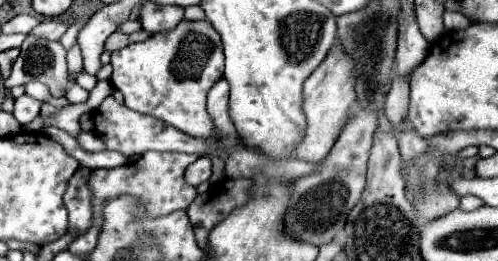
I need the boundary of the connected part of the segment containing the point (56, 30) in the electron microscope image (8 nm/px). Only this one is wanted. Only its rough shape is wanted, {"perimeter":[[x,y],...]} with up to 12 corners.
{"perimeter":[[49,19],[39,23],[31,35],[59,41],[67,25]]}

